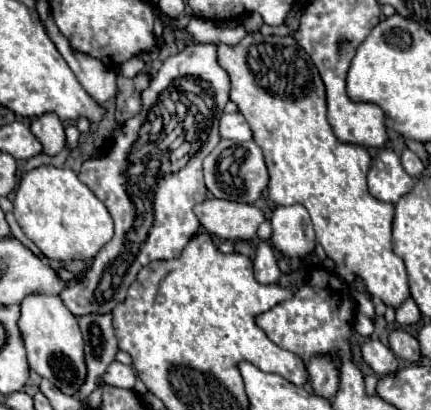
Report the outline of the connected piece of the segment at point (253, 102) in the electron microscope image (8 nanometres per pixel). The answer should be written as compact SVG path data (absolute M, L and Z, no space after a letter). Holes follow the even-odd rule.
M259 31L247 33L237 45L217 45L217 59L219 65L229 73L231 77L231 93L229 99L239 107L239 113L247 119L255 143L263 149L265 163L269 169L269 197L275 205L293 205L301 203L313 221L315 239L323 245L329 259L337 263L335 273L351 283L355 275L361 275L361 279L367 285L367 291L373 297L379 297L385 305L399 307L409 297L407 287L407 271L403 265L403 259L393 253L391 243L391 225L395 207L391 203L379 201L371 197L367 191L367 169L371 165L371 155L365 147L337 141L331 125L327 123L325 111L325 87L321 83L321 77L305 53L303 47L291 37L265 37ZM255 45L263 45L263 55L255 55Z

